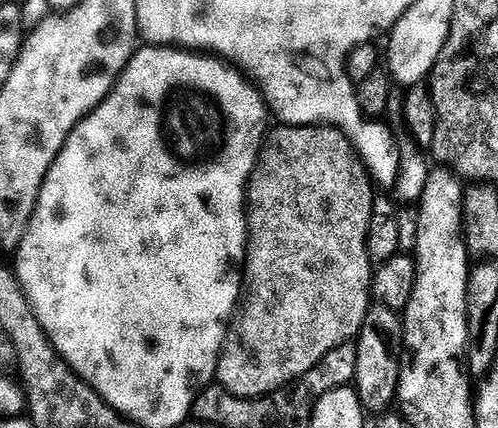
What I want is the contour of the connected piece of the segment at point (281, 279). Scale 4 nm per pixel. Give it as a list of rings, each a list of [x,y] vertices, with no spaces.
[[[280,124],[265,137],[264,147],[260,150],[260,158],[256,161],[256,167],[252,173],[252,179],[248,181],[248,189],[246,191],[246,217],[248,219],[248,249],[241,273],[241,288],[240,298],[237,302],[236,312],[232,316],[231,322],[228,324],[228,334],[224,337],[224,347],[220,353],[220,359],[216,361],[216,376],[215,381],[224,389],[230,391],[236,398],[262,398],[265,394],[272,394],[275,390],[285,389],[289,384],[296,381],[306,372],[310,372],[314,368],[314,364],[318,364],[322,360],[322,356],[326,356],[334,348],[338,348],[338,344],[343,342],[351,342],[357,337],[360,329],[356,326],[356,264],[366,264],[367,252],[367,238],[368,229],[370,228],[371,218],[374,213],[372,207],[372,190],[374,191],[374,183],[369,175],[368,169],[364,166],[364,161],[360,159],[359,154],[356,153],[356,148],[352,141],[337,130],[335,126],[327,124],[317,124],[315,126],[289,126],[287,124]]]

